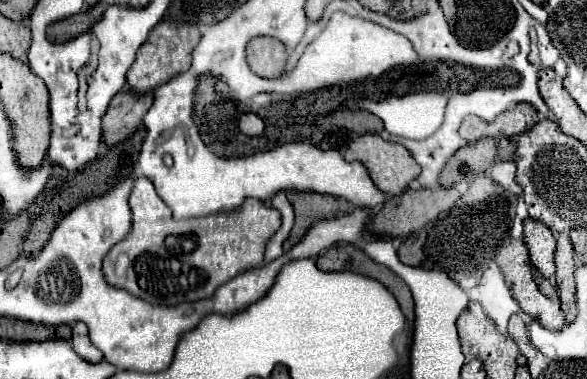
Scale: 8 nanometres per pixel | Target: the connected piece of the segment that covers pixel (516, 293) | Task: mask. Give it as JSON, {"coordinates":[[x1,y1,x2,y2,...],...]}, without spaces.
{"coordinates":[[513,239,509,245,505,245,505,247,499,251,499,255,495,257,495,261,497,261,497,265,501,267,501,271,503,271,503,275,505,275,505,283,507,283,509,289,513,291,513,297,519,301,521,309,523,309,527,315,531,315,535,321,539,321,545,329,549,329,549,331,559,331,559,329,565,325,565,315,563,315,563,311,561,311,561,307,559,307,559,301,551,301,549,297,545,297,545,295,539,291,539,287,537,287,537,283,535,283,535,279,533,279,531,259,529,259,529,251,527,251,525,241,523,241,523,239]]}

